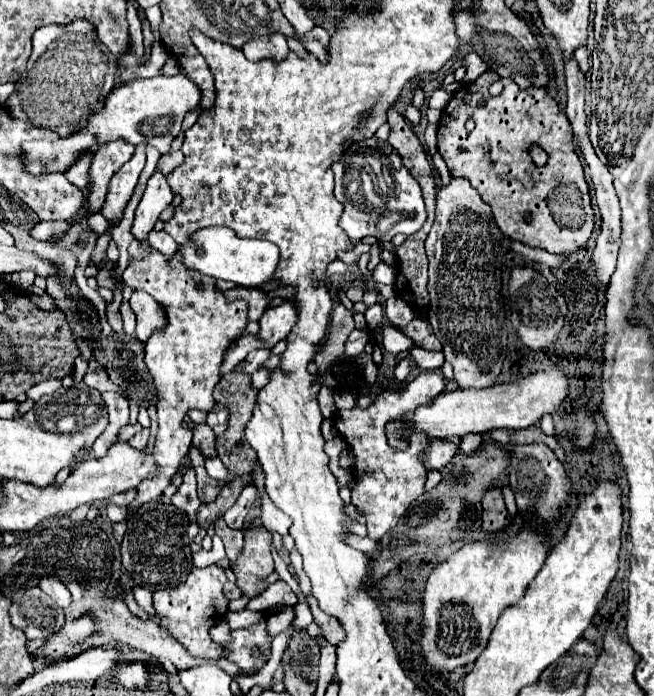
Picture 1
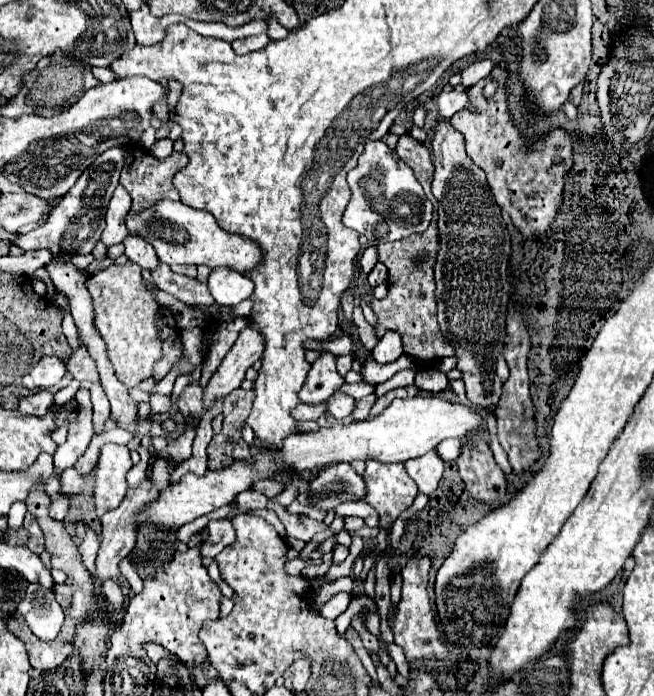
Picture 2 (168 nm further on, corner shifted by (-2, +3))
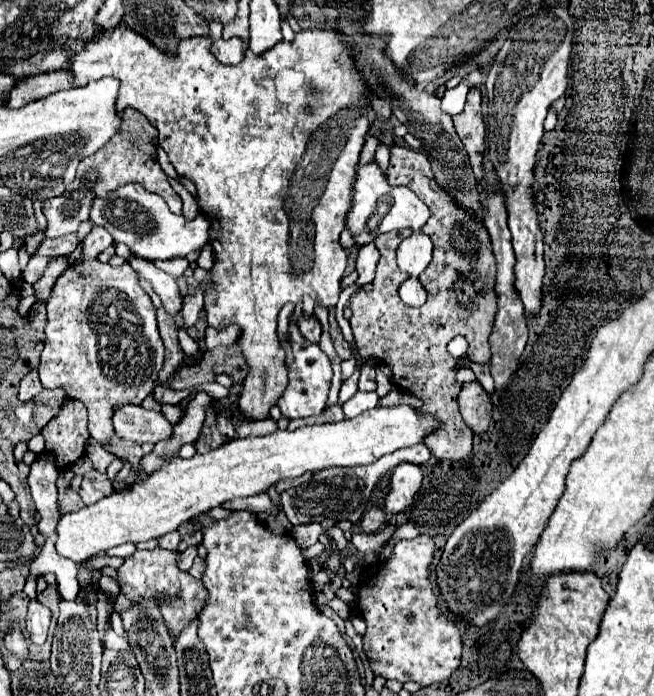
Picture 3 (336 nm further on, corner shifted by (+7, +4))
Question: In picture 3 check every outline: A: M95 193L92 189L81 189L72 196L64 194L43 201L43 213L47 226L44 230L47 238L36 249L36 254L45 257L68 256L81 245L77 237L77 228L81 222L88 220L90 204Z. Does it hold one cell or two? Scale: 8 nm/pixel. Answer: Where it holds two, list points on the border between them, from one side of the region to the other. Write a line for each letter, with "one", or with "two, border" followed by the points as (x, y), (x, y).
A: two, border (75, 232), (61, 235), (47, 238)

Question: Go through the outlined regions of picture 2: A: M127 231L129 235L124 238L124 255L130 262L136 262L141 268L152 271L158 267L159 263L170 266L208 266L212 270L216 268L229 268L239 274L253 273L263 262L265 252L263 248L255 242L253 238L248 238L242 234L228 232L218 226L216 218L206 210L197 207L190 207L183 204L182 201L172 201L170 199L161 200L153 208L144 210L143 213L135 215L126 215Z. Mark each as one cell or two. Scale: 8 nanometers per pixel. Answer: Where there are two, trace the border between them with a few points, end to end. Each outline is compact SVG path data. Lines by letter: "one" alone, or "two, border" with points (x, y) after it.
A: two, border (129, 234), (135, 232), (144, 237), (153, 247), (159, 262)

